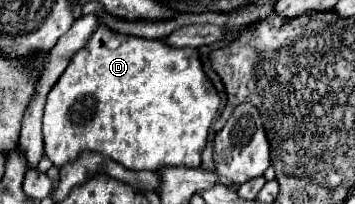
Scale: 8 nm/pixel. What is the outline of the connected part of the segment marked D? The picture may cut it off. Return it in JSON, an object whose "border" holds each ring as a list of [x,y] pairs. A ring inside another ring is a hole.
{"border":[[[99,25],[89,39],[91,41],[73,55],[67,69],[47,95],[42,131],[45,155],[53,165],[61,167],[83,151],[97,151],[133,171],[157,171],[165,165],[199,167],[209,127],[221,103],[215,85],[201,67],[199,51],[193,47],[175,49],[159,39],[117,33],[107,25]]]}

